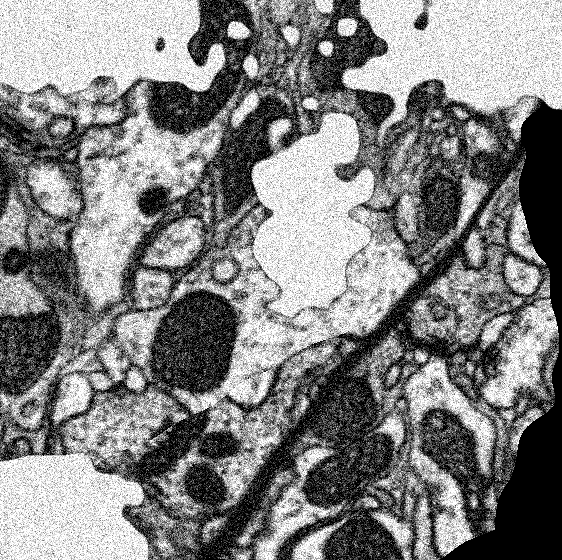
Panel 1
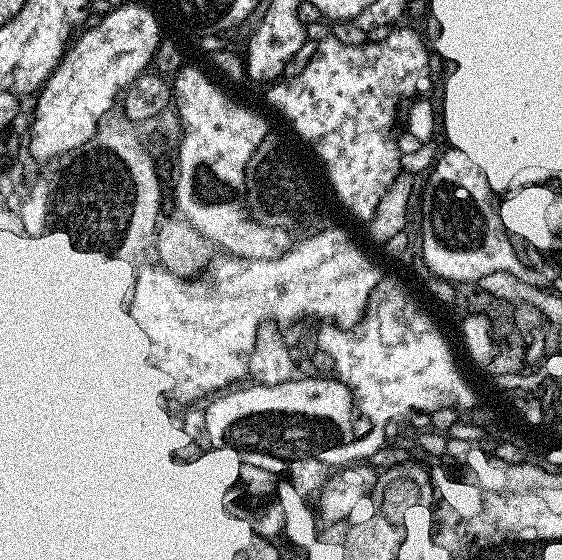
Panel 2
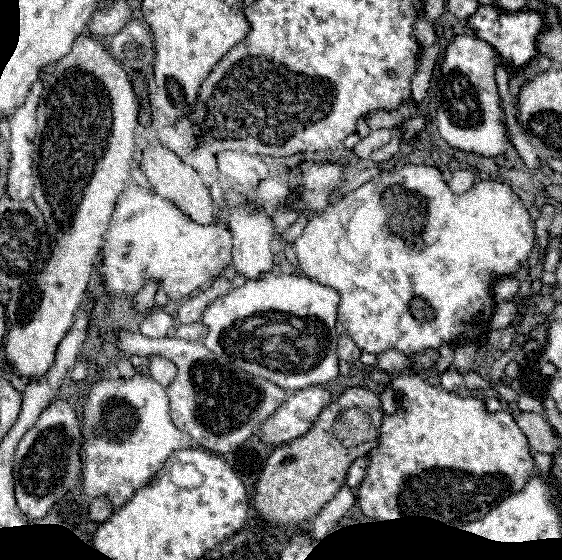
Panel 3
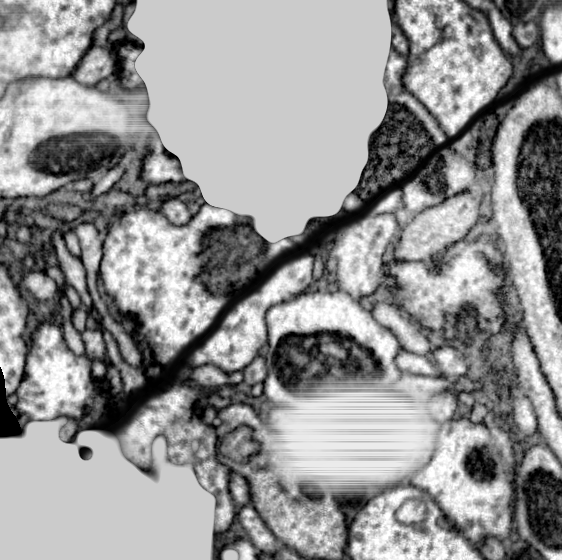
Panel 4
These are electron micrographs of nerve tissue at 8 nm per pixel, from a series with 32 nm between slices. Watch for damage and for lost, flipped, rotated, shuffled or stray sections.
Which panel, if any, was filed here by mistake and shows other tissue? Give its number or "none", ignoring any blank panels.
1

